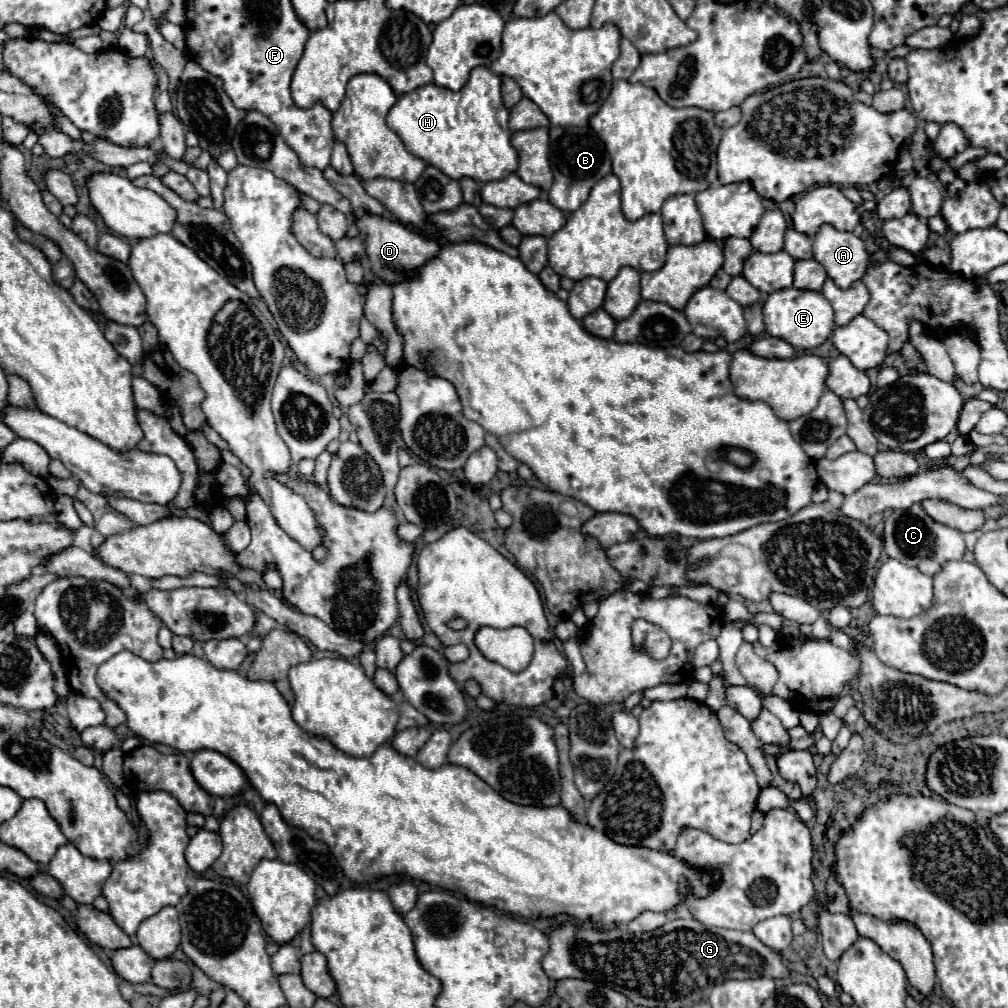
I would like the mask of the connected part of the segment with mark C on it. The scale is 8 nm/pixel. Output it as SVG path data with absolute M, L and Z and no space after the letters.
M914 504L912 508L908 508L904 512L892 510L890 516L886 516L882 540L884 540L884 550L890 558L896 558L906 566L914 566L928 576L938 574L942 570L942 566L950 560L962 560L964 552L966 552L962 532L936 524L932 518L926 516L926 512L920 508L920 504Z

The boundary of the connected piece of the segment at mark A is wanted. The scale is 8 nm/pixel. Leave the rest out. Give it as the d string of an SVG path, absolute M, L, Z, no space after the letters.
M824 224L820 228L820 232L814 236L814 258L826 268L828 276L834 280L834 284L838 288L848 288L856 280L860 280L870 262L870 256L866 252L862 238L854 236L852 232L840 232L840 230L832 228L830 224Z

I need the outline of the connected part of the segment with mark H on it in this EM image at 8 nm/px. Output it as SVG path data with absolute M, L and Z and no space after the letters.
M480 66L470 72L470 80L458 92L424 84L402 94L390 108L386 124L400 136L408 152L436 166L446 176L454 180L468 176L484 184L502 180L518 168L518 152L510 144L508 114L500 98L500 76Z

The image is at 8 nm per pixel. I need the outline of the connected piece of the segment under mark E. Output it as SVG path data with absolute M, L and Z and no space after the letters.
M784 288L780 292L772 292L766 298L764 324L770 336L782 338L796 350L806 352L818 348L828 340L828 336L834 330L834 312L830 302L822 296L822 292L800 292L798 288Z

